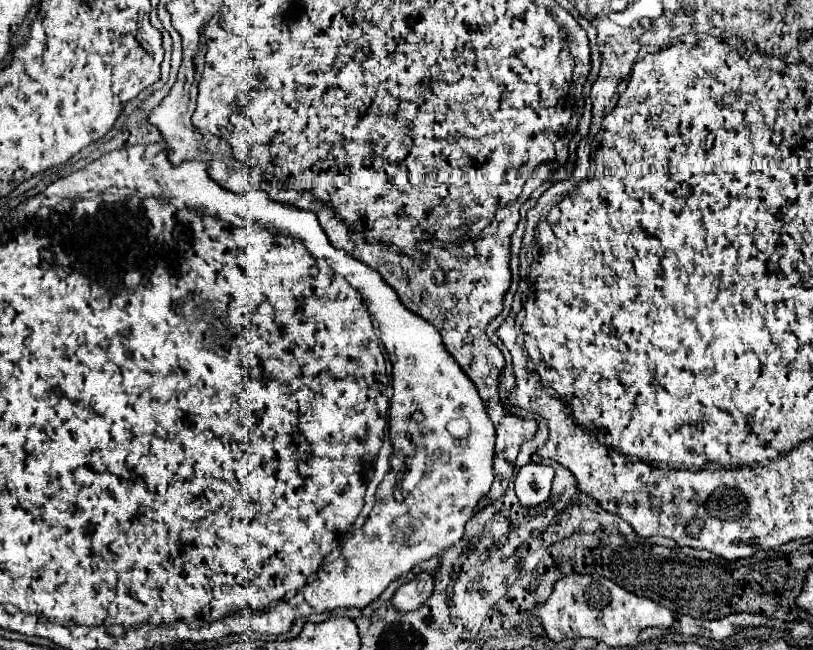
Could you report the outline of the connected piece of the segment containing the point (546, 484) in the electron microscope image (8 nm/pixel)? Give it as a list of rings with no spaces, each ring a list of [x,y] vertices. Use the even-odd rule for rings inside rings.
[[[525,464],[515,476],[515,494],[523,506],[537,506],[549,498],[553,468],[545,464]]]

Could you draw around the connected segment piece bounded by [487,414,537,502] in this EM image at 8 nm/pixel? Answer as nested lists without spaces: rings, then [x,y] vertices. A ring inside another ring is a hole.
[[[493,414],[493,422],[497,424],[497,440],[495,440],[495,480],[493,486],[487,494],[487,502],[497,500],[499,496],[505,494],[507,484],[513,476],[513,468],[515,468],[515,458],[519,454],[519,448],[525,440],[529,440],[535,430],[537,430],[537,422],[535,420],[523,420],[517,416],[509,414],[509,422],[507,422],[507,414]]]

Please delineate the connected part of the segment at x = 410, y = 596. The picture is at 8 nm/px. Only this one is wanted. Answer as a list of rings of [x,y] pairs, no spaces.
[[[429,572],[419,574],[415,580],[403,584],[391,598],[393,608],[399,614],[407,614],[411,610],[419,610],[433,594],[433,576]]]

